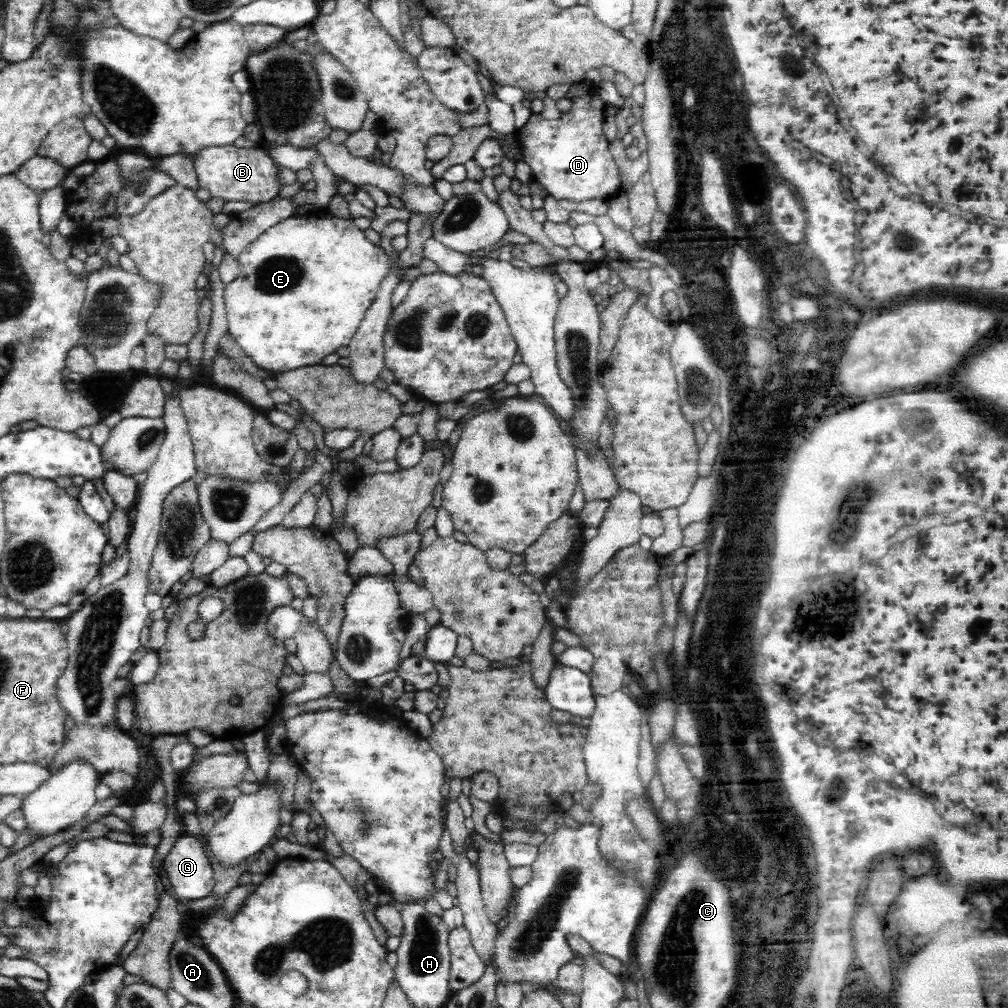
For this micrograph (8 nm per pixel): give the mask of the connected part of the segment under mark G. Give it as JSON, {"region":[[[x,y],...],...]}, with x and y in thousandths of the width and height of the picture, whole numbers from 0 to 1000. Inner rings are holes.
{"region":[[[182,824],[157,866],[169,874],[176,893],[196,893],[208,889],[212,882],[209,854],[201,835]]]}

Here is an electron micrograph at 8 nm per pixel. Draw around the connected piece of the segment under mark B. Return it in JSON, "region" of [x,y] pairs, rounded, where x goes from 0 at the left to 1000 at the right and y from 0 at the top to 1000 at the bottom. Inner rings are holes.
{"region":[[[232,144],[203,147],[192,154],[191,159],[197,188],[206,188],[209,196],[222,197],[223,201],[240,199],[260,202],[275,196],[280,188],[276,181],[276,165],[260,145],[248,149]]]}

